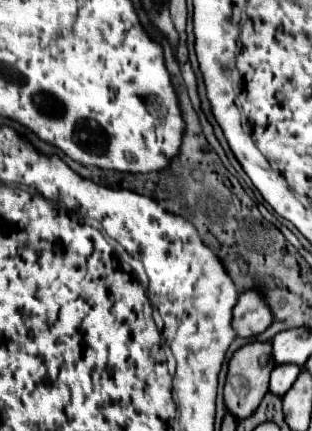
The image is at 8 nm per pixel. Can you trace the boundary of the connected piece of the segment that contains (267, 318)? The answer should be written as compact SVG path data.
M243 293L233 309L233 329L237 337L253 337L263 333L271 325L271 313L263 305L259 293Z

